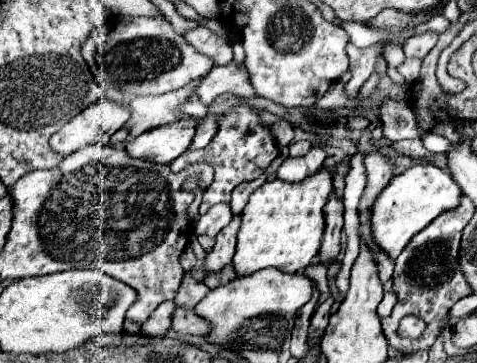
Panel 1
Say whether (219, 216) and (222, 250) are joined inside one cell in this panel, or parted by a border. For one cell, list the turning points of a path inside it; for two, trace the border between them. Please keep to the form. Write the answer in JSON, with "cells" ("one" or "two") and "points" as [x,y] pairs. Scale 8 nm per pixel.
{"cells":"two","points":[[214,238],[219,234],[219,231],[221,231],[221,229],[224,229],[231,222],[231,219],[234,217]]}

